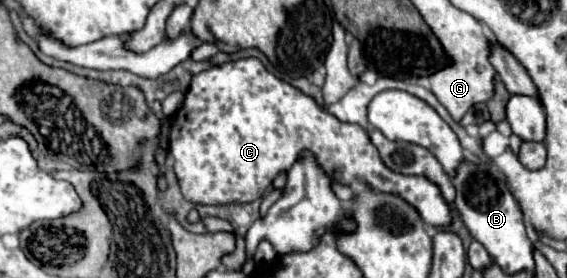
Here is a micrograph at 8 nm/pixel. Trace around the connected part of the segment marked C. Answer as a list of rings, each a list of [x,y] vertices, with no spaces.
[[[255,57],[229,61],[195,75],[183,107],[175,115],[171,115],[169,153],[175,159],[173,169],[177,173],[183,197],[191,203],[225,205],[233,201],[249,203],[253,199],[259,199],[265,193],[265,189],[273,183],[277,173],[291,169],[291,163],[295,163],[303,147],[311,147],[311,151],[319,155],[319,163],[323,163],[323,167],[331,171],[331,177],[335,177],[337,167],[343,167],[341,183],[349,185],[353,179],[357,179],[379,191],[395,191],[397,195],[403,195],[403,199],[407,199],[407,203],[411,203],[423,215],[427,225],[449,227],[453,223],[451,207],[441,195],[437,183],[421,175],[415,177],[391,171],[381,161],[379,151],[371,143],[367,131],[363,133],[363,127],[335,119],[331,113],[317,107],[311,97],[303,95],[299,89],[271,75],[265,69],[265,65]]]

